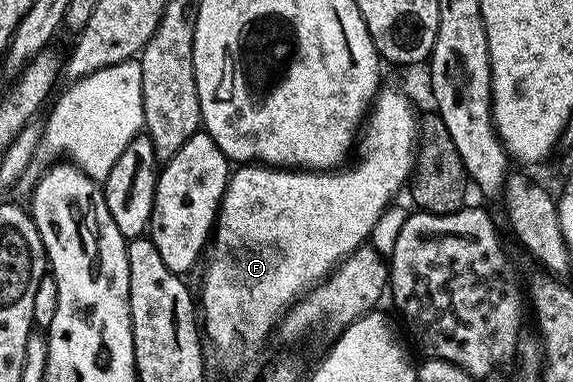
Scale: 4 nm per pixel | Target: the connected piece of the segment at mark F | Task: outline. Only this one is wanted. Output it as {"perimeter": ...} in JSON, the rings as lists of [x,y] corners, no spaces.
{"perimeter":[[[381,89],[376,97],[372,99],[372,105],[362,123],[362,133],[358,138],[358,150],[364,158],[356,162],[349,170],[345,168],[331,168],[329,170],[303,170],[301,168],[277,168],[269,164],[244,164],[231,171],[228,179],[228,187],[224,193],[224,198],[220,201],[220,212],[214,227],[214,237],[210,242],[210,252],[212,259],[208,262],[208,267],[204,270],[204,283],[198,290],[198,314],[202,319],[202,334],[207,345],[212,346],[220,354],[240,354],[243,350],[252,350],[255,346],[260,346],[268,338],[271,330],[277,329],[281,318],[289,308],[300,301],[313,286],[319,285],[327,279],[328,275],[344,261],[349,258],[358,247],[365,245],[371,237],[374,224],[378,224],[378,216],[393,201],[392,198],[400,189],[409,185],[412,176],[412,167],[416,164],[416,143],[418,141],[418,114],[412,111],[412,102],[400,90]]]}

